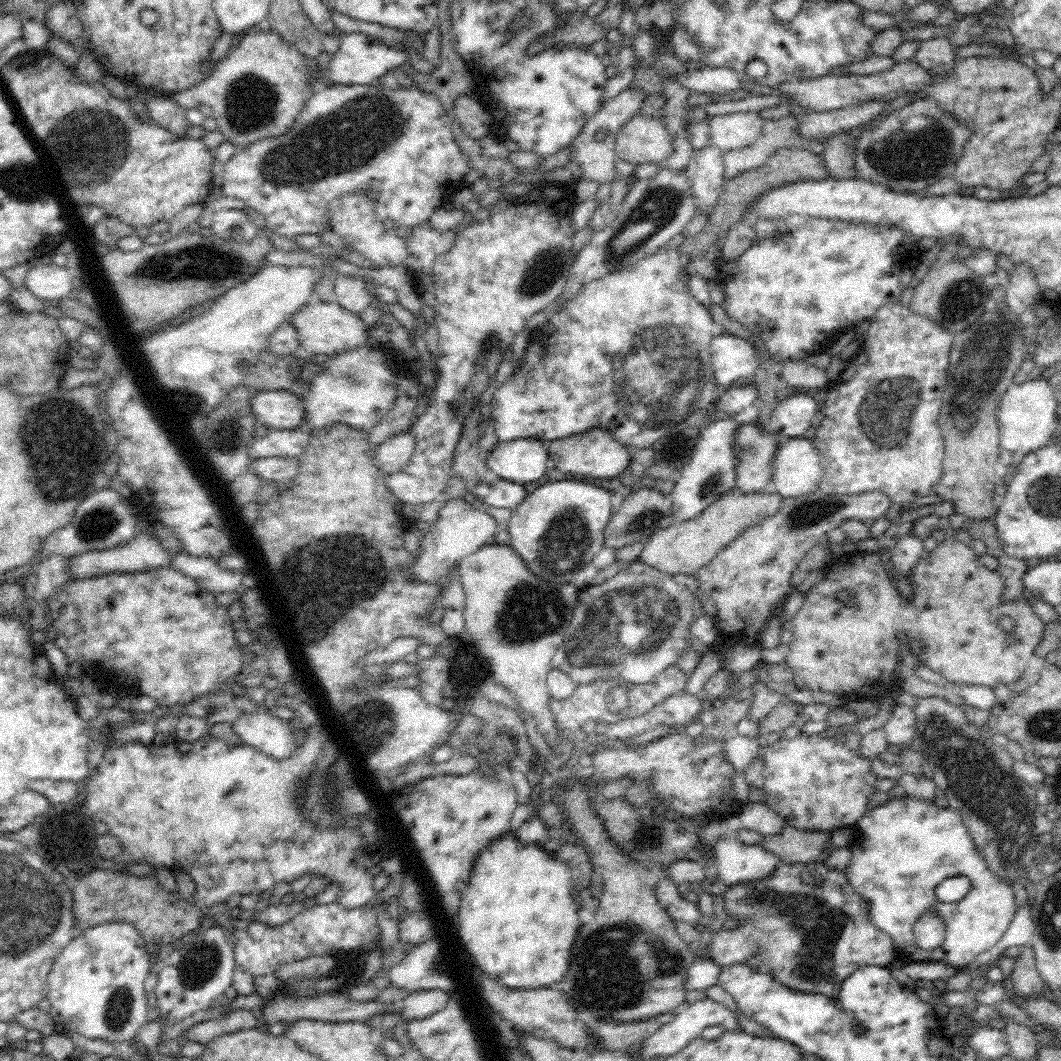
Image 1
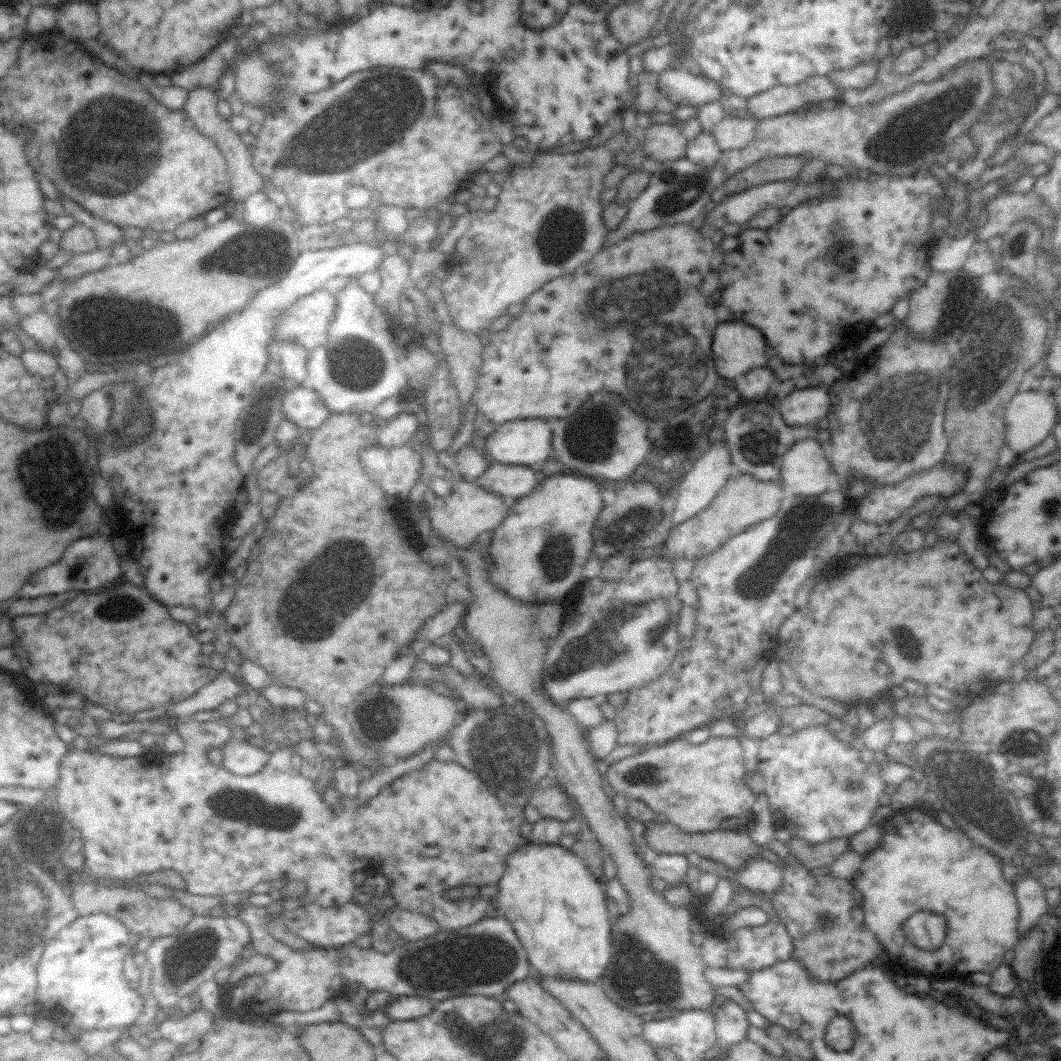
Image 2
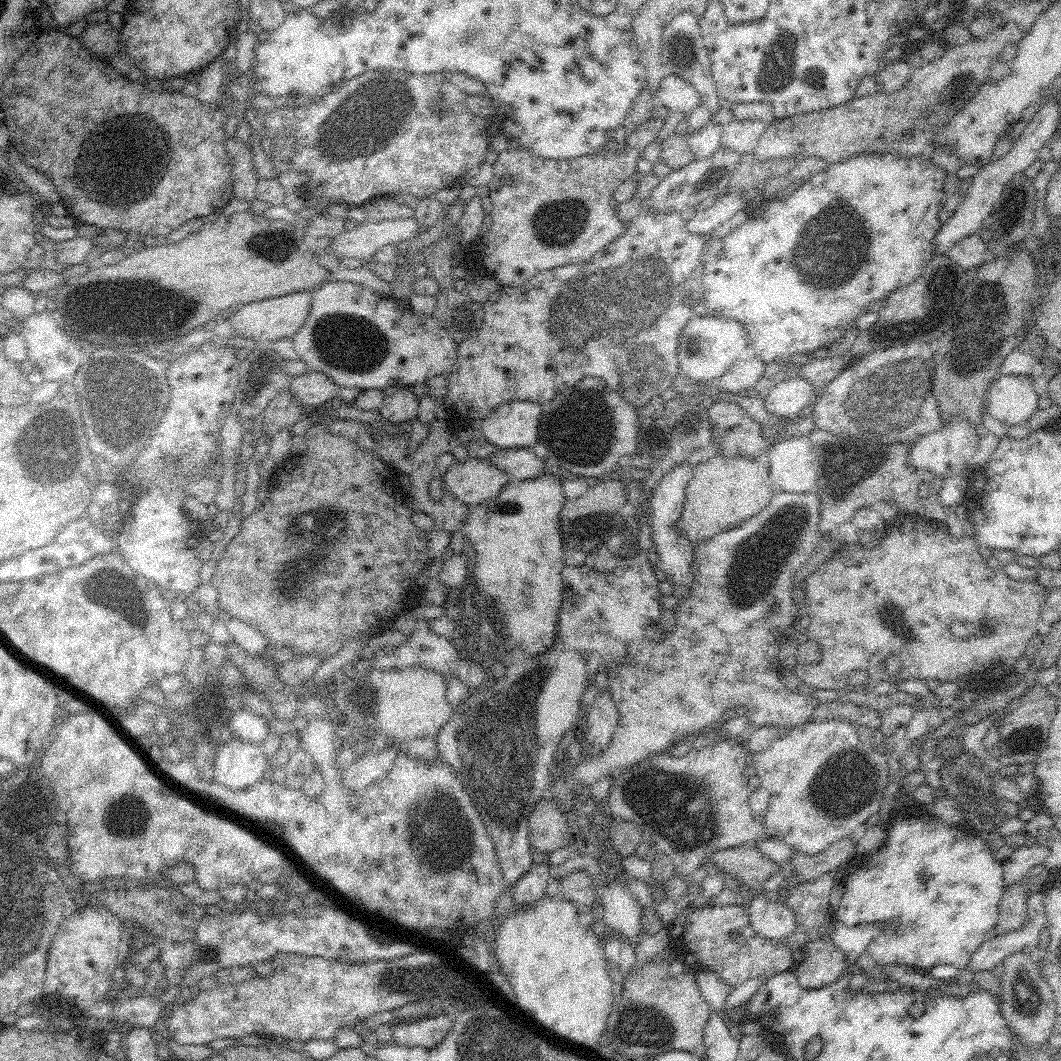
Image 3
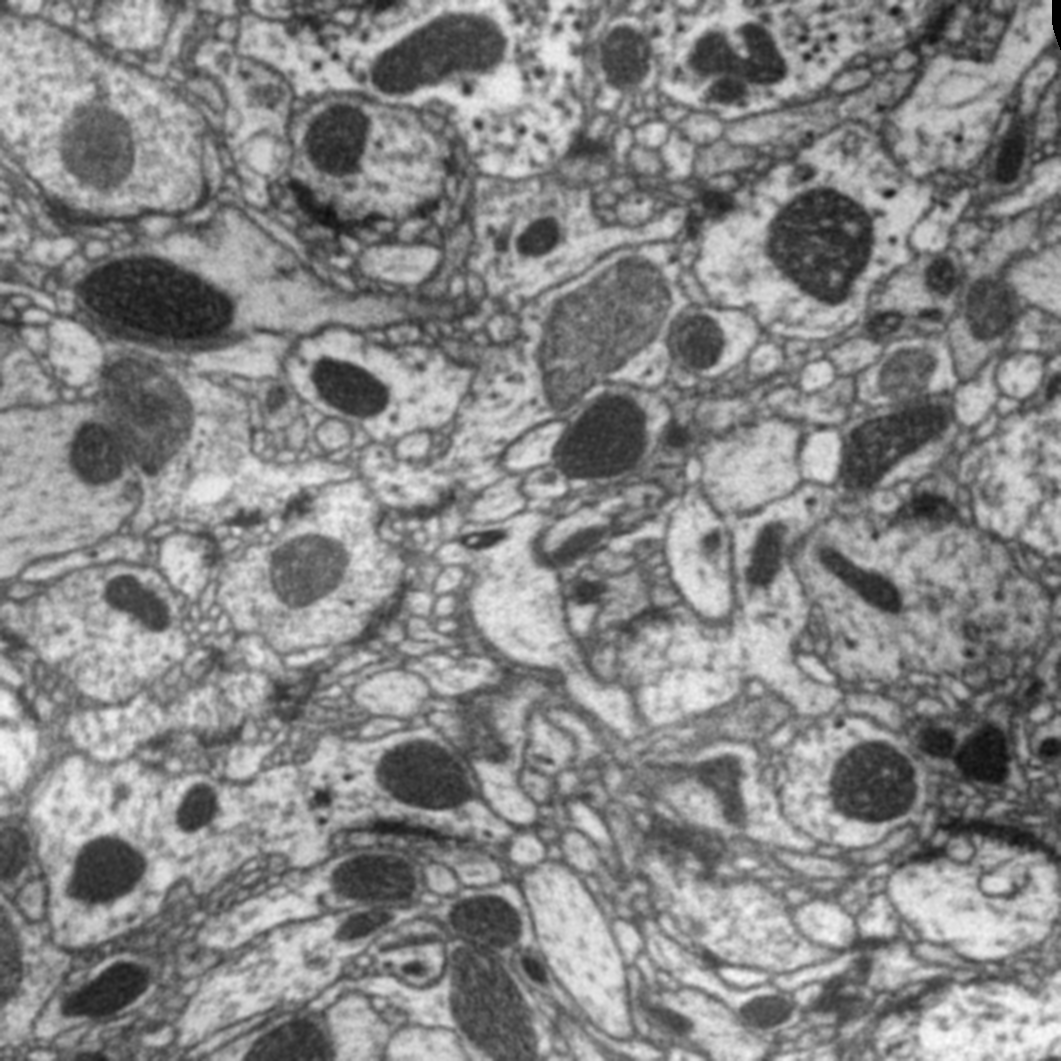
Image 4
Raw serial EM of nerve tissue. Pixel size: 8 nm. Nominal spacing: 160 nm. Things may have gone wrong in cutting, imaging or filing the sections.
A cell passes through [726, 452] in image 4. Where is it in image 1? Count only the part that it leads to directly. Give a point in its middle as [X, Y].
[689, 546]

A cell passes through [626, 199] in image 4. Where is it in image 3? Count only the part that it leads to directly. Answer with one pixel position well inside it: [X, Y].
[618, 316]

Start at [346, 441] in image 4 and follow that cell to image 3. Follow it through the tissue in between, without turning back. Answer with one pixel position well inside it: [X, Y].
[311, 389]

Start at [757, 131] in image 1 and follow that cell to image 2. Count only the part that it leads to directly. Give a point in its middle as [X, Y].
[732, 135]

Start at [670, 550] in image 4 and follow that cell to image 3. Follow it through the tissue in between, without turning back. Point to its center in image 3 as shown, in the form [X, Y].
[674, 555]

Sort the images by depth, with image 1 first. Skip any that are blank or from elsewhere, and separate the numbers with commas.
1, 2, 3, 4

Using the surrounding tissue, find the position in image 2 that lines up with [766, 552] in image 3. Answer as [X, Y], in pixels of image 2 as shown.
[771, 555]

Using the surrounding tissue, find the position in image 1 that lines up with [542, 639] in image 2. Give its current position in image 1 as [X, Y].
[540, 636]

